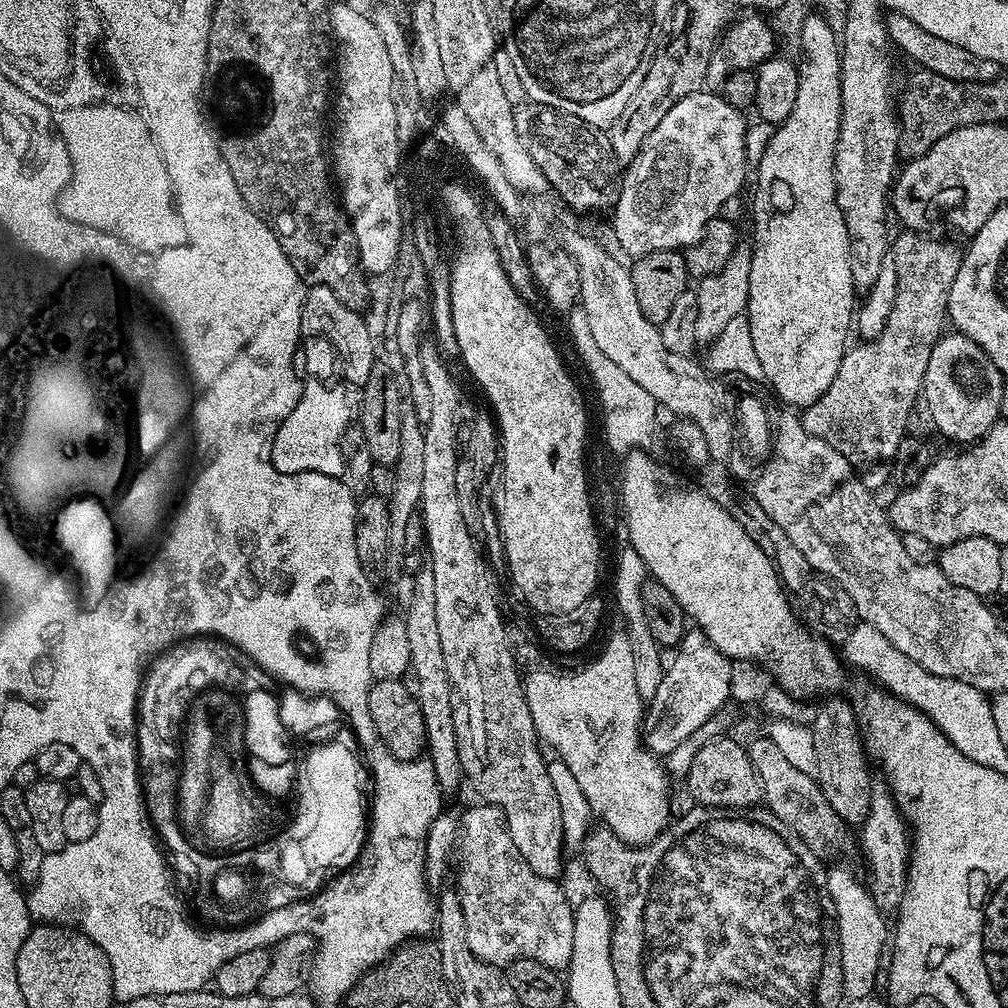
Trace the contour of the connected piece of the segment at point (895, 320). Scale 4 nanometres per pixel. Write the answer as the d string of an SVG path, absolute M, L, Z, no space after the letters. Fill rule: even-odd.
M908 234L905 240L891 241L890 262L894 266L898 286L894 294L894 306L890 310L890 318L886 318L882 334L878 334L876 340L857 343L857 348L849 347L838 366L838 374L834 374L834 382L830 382L830 390L826 390L818 402L802 412L806 430L822 438L822 442L830 442L830 446L834 446L834 450L838 450L838 454L850 462L860 481L873 490L879 490L884 483L889 483L890 465L895 458L895 451L909 431L908 415L916 400L918 404L922 396L930 350L946 332L950 286L954 286L954 278L958 278L962 259L961 249L947 248L944 244L920 239L924 238Z

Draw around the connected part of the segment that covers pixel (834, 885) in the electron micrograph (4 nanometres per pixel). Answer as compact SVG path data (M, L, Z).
M829 867L826 886L830 890L832 909L836 912L836 933L842 962L842 992L847 999L849 996L852 1000L864 1000L877 991L875 978L882 969L882 961L886 956L890 928L889 925L888 928L884 925L885 915L872 901L871 892L850 869Z

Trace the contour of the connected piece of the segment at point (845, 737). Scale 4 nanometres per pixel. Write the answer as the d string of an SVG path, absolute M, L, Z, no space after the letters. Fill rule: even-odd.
M828 698L820 708L820 713L810 721L814 738L814 762L816 763L816 781L820 783L826 802L834 806L836 813L849 826L863 825L870 814L872 789L874 782L868 778L870 761L864 751L864 742L856 718L855 707L840 698Z

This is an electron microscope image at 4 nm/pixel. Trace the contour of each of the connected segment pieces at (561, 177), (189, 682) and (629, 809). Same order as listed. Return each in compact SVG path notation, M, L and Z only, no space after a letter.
M525 102L515 109L518 138L522 138L522 146L530 150L530 158L544 171L551 191L560 192L560 196L572 208L580 212L600 212L603 208L615 209L616 200L620 197L620 181L622 165L617 160L608 132L584 123L577 116L566 114L562 110L554 110L545 104Z
M183 640L173 644L171 648L164 649L157 655L146 670L141 683L140 699L137 703L137 759L143 769L154 770L155 779L163 781L163 785L168 787L161 789L158 796L162 796L162 798L156 798L156 800L168 800L168 806L175 814L179 813L179 807L183 801L177 798L176 789L169 788L170 785L173 787L176 782L174 767L178 758L178 743L182 734L181 725L179 723L176 725L174 722L178 719L181 721L185 717L188 701L191 701L193 697L211 688L234 688L234 685L241 682L242 676L244 674L241 669L219 659L202 640Z
M619 630L620 632L616 632L613 634L612 637L608 640L608 645L605 646L604 649L600 652L600 657L597 658L593 664L588 664L585 666L581 672L572 672L570 674L558 674L556 672L550 672L548 670L536 670L534 671L529 677L526 676L525 680L523 681L524 686L524 697L527 699L527 706L530 708L531 718L534 719L534 726L537 733L537 737L548 747L548 745L555 751L553 752L559 759L566 762L566 766L569 767L571 774L574 776L574 782L578 786L578 790L582 790L582 794L586 798L586 802L590 806L590 810L592 811L593 817L599 818L600 816L602 819L603 827L609 828L610 830L614 830L614 834L618 834L618 838L622 838L622 842L626 842L627 844L633 846L639 846L641 844L648 844L652 839L654 839L657 834L664 831L665 828L668 827L670 823L670 815L668 816L668 783L670 783L670 777L666 771L665 765L661 763L657 757L649 754L645 749L642 747L642 721L644 718L644 714L646 711L646 704L645 701L640 699L640 695L638 694L638 682L636 681L636 656L634 654L630 654L630 642L628 641L628 634L627 631Z

